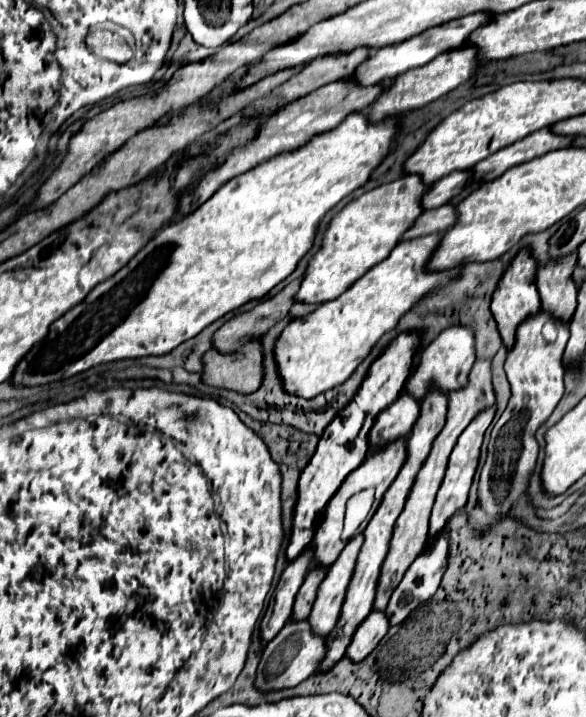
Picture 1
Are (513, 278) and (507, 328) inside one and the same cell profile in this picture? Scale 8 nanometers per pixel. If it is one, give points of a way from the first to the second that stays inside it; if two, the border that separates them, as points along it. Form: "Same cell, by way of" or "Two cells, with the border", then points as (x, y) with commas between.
Same cell, by way of (509, 326)

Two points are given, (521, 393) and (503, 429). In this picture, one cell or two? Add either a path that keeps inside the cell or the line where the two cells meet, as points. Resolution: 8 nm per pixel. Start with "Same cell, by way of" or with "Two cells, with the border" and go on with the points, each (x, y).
Same cell, by way of (510, 425)

